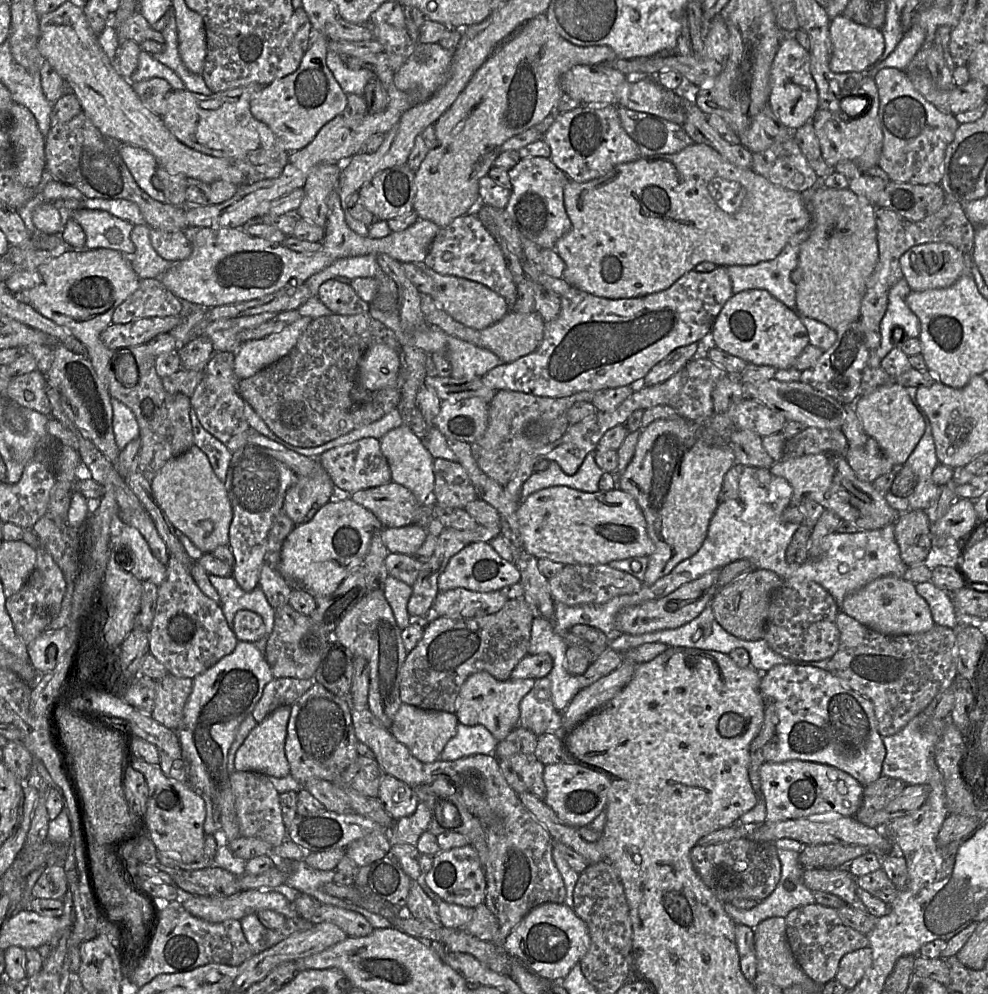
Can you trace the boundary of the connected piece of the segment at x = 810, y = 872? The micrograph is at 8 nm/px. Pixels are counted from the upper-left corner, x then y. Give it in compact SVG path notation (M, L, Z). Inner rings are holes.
M848 867L804 869L803 882L812 892L822 891L836 895L846 905L862 912L867 911L856 893L856 878Z

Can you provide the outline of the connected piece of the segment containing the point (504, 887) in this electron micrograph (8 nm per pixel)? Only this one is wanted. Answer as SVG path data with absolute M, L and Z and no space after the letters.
M368 707L352 709L351 719L358 741L373 751L385 774L411 788L428 785L438 796L461 803L480 821L488 848L486 861L483 862L485 904L499 923L493 939L498 947L502 948L507 936L533 908L544 903L564 904L566 888L553 861L554 840L507 784L494 755L475 754L453 761L423 763L394 738Z

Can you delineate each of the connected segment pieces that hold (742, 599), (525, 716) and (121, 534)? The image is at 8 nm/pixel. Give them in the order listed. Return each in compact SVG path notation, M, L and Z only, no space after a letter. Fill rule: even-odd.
M755 569L720 588L711 601L713 615L728 633L746 641L755 641L765 634L771 595L784 579L771 570Z
M548 677L536 679L533 688L520 702L519 725L536 736L563 731L563 716L552 701L551 681Z
M119 517L111 523L111 544L117 561L117 551L127 551L131 557L130 573L141 582L150 581L159 586L166 578L167 565L159 562L152 554L142 534L126 525Z

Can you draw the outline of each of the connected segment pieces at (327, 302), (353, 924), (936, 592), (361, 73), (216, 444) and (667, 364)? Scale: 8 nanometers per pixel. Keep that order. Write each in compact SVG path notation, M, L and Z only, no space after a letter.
M337 279L323 282L318 288L316 297L335 314L355 315L369 311L370 305L349 284Z
M321 904L310 921L314 925L331 922L343 930L349 938L366 937L374 930L363 915L328 904Z
M931 581L917 583L915 589L928 603L936 625L953 629L962 622L951 600L951 594L937 588Z
M331 50L327 51L326 65L346 95L356 94L363 96L367 83L376 78L370 70L349 69L344 59Z
M193 407L190 410L190 419L194 444L207 455L214 473L220 480L224 481L232 453L225 444L203 428Z
M697 342L676 348L648 372L643 379L644 384L654 386L668 380L694 359L698 349Z

